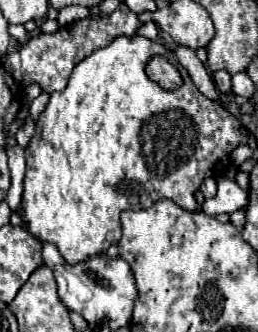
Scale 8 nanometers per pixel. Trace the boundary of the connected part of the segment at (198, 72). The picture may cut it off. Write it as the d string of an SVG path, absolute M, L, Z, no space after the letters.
M179 45L177 51L175 51L175 55L177 55L177 59L181 61L181 65L189 71L195 87L197 87L203 95L207 95L207 99L219 101L219 91L215 89L215 85L213 85L213 81L211 81L211 77L209 77L209 73L207 73L207 69L205 69L205 65L197 59L195 51Z

